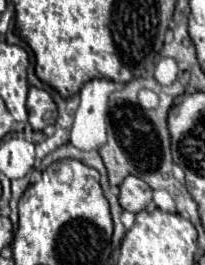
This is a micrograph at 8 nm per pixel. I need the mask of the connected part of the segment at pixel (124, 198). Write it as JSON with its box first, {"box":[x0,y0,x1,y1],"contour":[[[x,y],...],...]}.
{"box":[119,176,151,214],"contour":[[[127,176],[119,186],[119,204],[133,214],[141,212],[151,202],[151,186],[137,176]]]}

